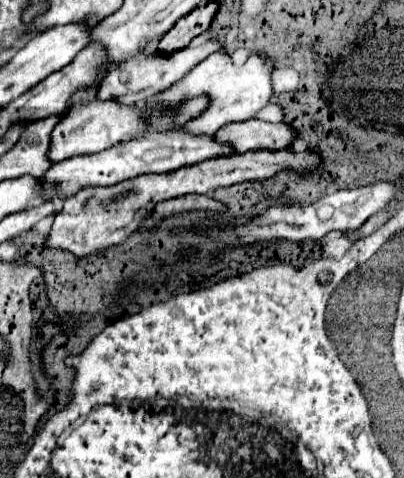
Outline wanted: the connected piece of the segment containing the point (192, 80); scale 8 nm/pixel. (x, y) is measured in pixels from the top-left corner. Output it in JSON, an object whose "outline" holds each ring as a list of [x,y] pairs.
{"outline":[[[212,53],[204,61],[200,61],[200,65],[196,65],[192,69],[192,73],[188,73],[184,79],[180,79],[178,83],[168,87],[166,91],[158,93],[152,99],[152,103],[160,111],[170,111],[170,109],[176,109],[182,101],[188,101],[188,99],[200,97],[200,95],[208,95],[210,109],[200,113],[200,117],[194,117],[192,121],[186,121],[184,125],[176,125],[176,127],[170,127],[170,129],[180,129],[180,131],[190,133],[190,135],[214,135],[226,123],[252,119],[262,107],[266,107],[270,103],[270,97],[272,97],[272,81],[270,81],[272,65],[266,63],[266,59],[268,57],[264,57],[264,55],[250,55],[248,61],[242,67],[236,67],[232,63],[230,55]]]}

